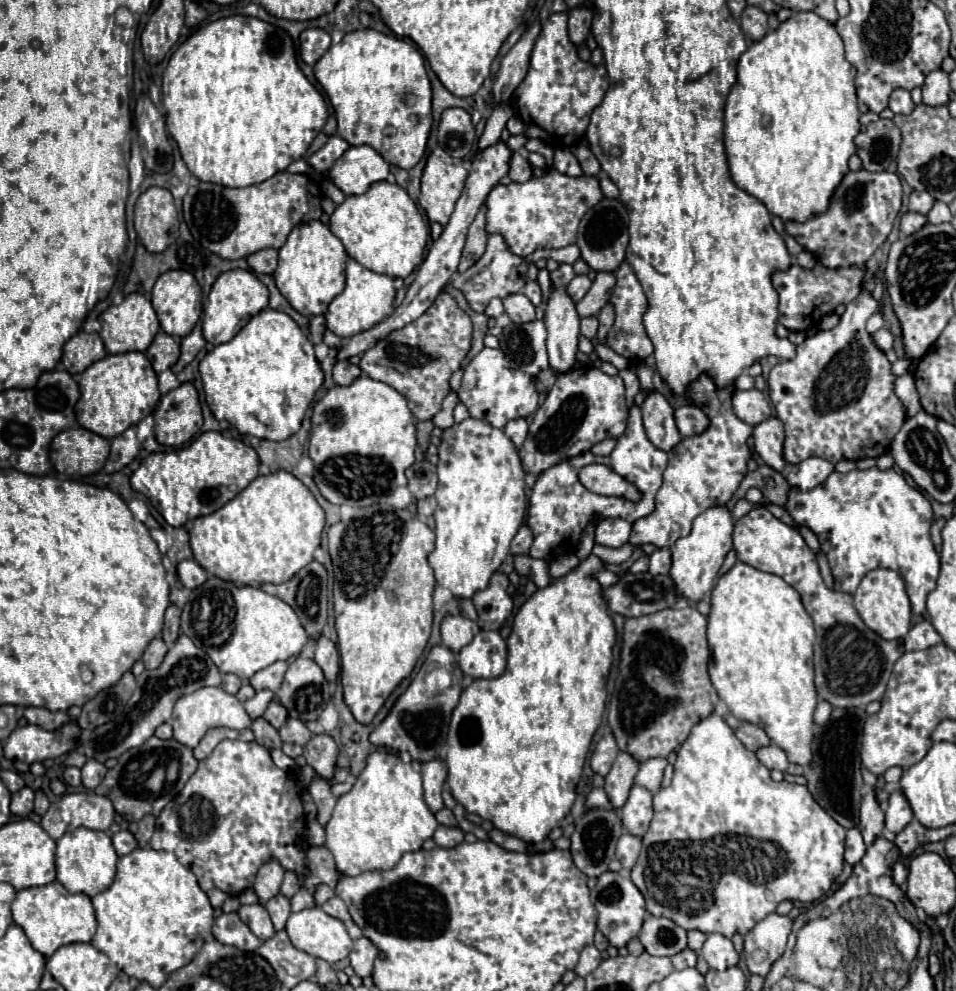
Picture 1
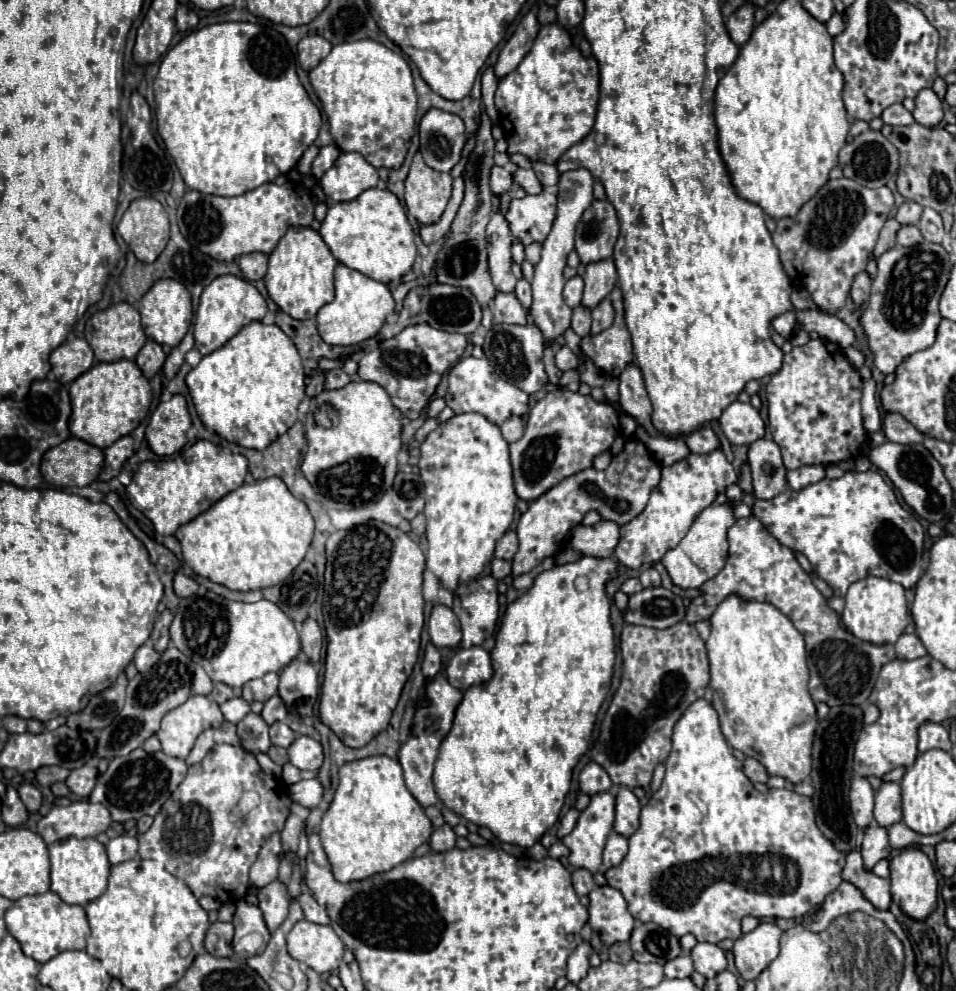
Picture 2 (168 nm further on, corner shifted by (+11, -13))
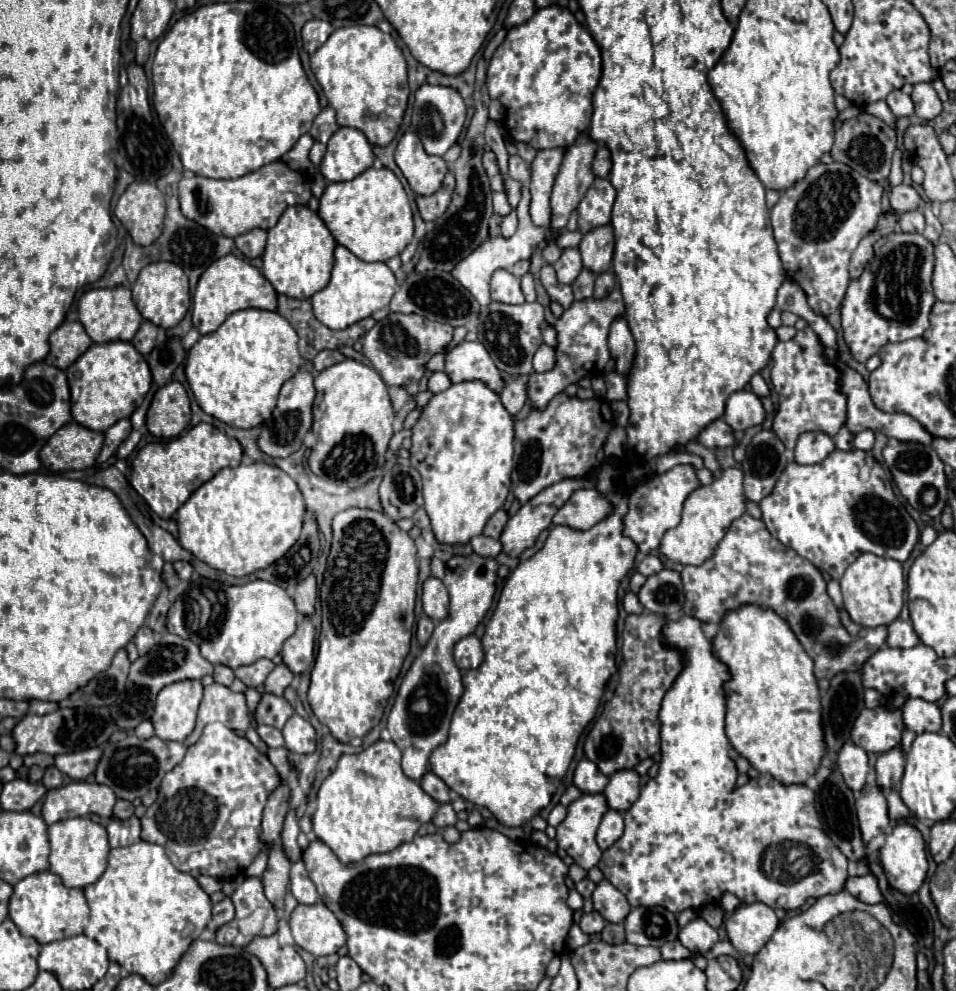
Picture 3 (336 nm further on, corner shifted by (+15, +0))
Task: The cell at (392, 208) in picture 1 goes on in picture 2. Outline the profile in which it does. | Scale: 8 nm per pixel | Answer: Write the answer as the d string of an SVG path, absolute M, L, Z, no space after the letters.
M368 188L354 200L332 204L319 233L338 262L384 284L410 272L416 258L412 226L400 200L390 190Z

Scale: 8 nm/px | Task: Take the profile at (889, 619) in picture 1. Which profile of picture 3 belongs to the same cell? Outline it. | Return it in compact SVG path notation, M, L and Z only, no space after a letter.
M872 553L860 555L840 579L844 609L850 619L862 627L880 627L892 623L904 605L904 573L902 563L894 559L876 557Z

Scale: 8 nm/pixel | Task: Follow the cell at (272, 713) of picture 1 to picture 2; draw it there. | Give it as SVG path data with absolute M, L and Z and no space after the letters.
M272 696L266 704L264 704L264 710L262 710L262 718L266 720L266 724L272 724L276 720L284 720L286 718L286 708L284 708L284 702L280 700L280 696Z

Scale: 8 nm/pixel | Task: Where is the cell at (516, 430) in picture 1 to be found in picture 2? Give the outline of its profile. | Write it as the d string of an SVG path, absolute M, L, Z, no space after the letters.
M510 416L502 426L500 426L504 438L508 442L516 442L524 434L524 420L520 416Z

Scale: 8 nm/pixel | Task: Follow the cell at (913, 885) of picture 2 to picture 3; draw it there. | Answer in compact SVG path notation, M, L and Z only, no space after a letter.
M898 823L880 849L880 863L884 863L882 869L894 889L906 895L916 893L928 873L922 833L908 823Z

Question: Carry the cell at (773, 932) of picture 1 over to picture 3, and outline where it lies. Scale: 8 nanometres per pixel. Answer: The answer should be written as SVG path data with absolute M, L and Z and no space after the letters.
M764 903L740 905L732 917L726 919L728 939L740 955L756 955L778 927L778 917L772 907Z

